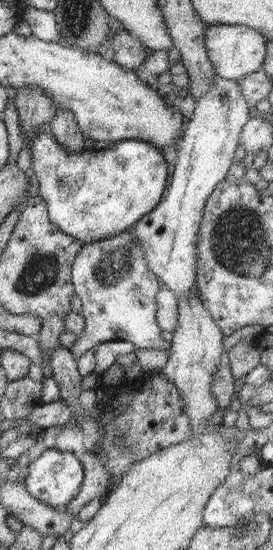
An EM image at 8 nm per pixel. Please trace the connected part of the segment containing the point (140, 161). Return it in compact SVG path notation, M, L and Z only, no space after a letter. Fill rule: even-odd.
M47 129L25 137L25 147L30 151L33 170L38 180L38 195L45 200L51 222L64 233L85 243L111 238L129 230L132 224L149 214L163 198L169 178L164 153L151 143L127 139L113 143L111 148L96 149L91 146L82 152L67 152Z

